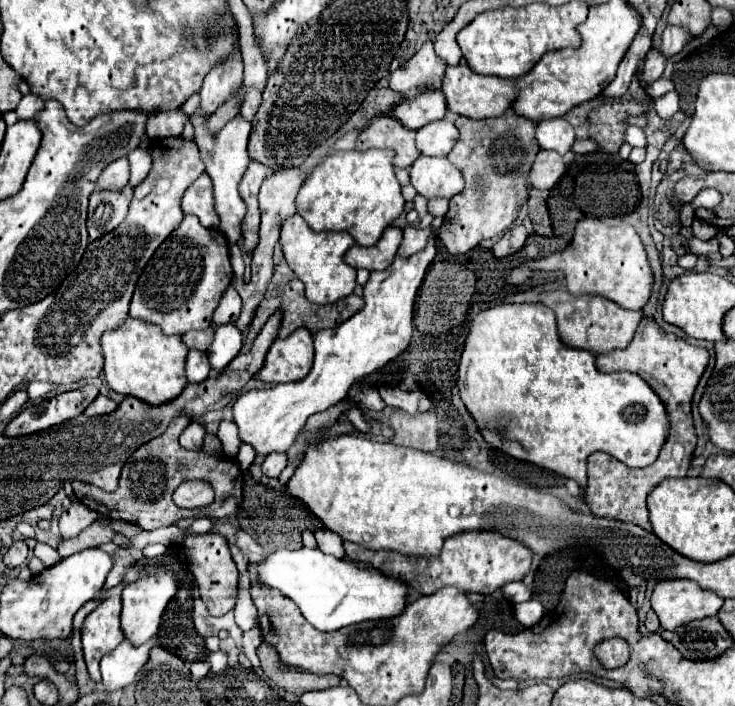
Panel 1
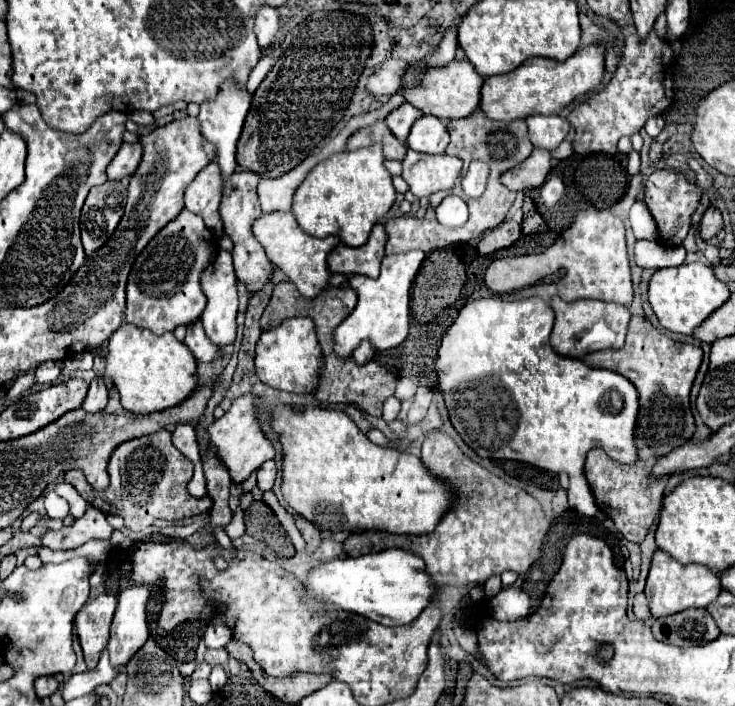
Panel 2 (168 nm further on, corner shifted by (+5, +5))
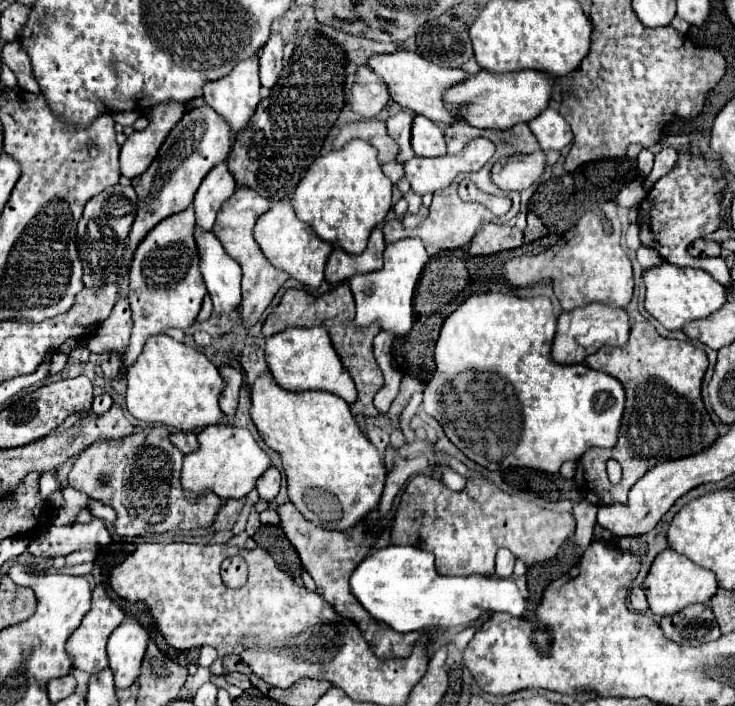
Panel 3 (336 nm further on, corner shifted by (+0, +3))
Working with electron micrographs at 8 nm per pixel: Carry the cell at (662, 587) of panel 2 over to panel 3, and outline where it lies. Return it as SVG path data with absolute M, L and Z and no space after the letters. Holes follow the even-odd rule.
M665 549L655 557L643 581L643 591L647 595L649 609L659 617L675 615L681 609L685 609L689 603L707 603L715 595L717 587L719 585L717 585L717 577L713 571L697 567L693 561L689 561L687 557L679 555L673 549Z

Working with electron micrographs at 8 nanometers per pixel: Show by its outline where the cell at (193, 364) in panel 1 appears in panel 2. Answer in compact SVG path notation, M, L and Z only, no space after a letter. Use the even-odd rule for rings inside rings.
M200 321L188 325L188 333L186 333L184 343L188 345L188 349L192 351L192 355L198 363L210 363L220 355L220 349L210 343L210 339L206 337Z

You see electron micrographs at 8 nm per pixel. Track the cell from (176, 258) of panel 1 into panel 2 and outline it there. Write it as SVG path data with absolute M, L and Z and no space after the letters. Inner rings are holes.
M188 209L172 219L134 261L126 287L126 321L136 327L154 329L156 335L198 321L206 307L200 277L214 261L216 245L218 239L214 233Z

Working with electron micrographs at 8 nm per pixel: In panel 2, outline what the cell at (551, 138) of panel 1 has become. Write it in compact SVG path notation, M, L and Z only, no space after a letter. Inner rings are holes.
M530 115L526 123L532 145L546 151L556 149L566 139L570 129L570 123L558 115Z

